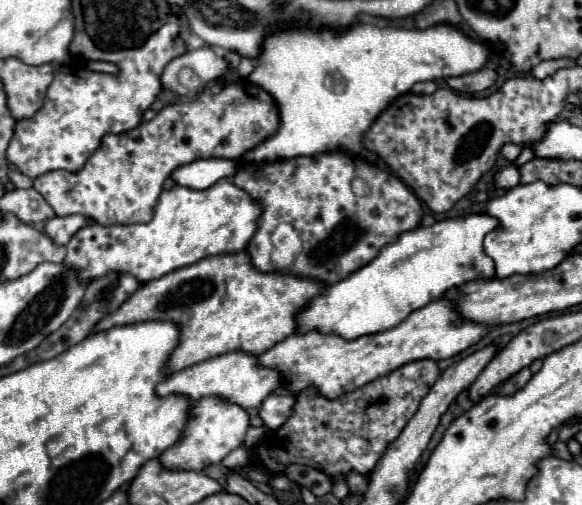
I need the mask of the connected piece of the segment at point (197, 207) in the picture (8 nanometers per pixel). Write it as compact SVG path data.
M219 179L205 191L175 185L161 193L149 223L83 227L67 243L65 263L75 267L83 281L103 277L109 271L121 271L147 283L175 269L193 265L203 257L243 251L257 231L261 213L261 203L249 197L249 193L239 189L231 179Z

